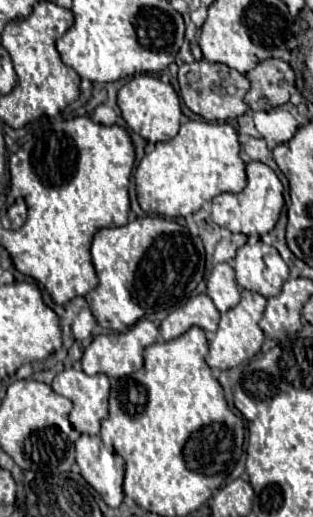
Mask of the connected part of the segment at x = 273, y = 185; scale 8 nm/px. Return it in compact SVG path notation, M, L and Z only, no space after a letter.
M250 162L246 166L246 176L248 176L248 184L240 194L220 194L212 200L214 220L218 220L218 224L224 222L224 226L230 232L242 232L246 236L250 234L262 236L270 232L278 222L280 210L284 206L284 198L282 198L284 186L278 180L276 172L262 162Z

